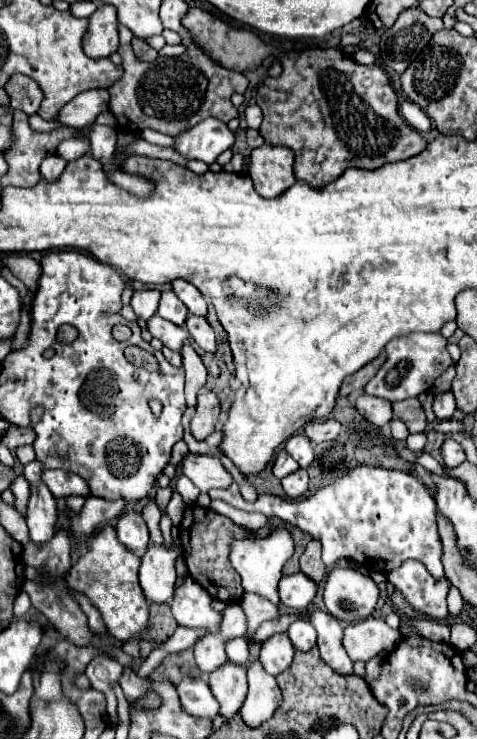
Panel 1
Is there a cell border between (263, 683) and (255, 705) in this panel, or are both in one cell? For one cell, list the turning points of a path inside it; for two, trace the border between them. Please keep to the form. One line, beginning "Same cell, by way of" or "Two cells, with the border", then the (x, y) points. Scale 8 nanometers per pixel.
Same cell, by way of (263, 695)

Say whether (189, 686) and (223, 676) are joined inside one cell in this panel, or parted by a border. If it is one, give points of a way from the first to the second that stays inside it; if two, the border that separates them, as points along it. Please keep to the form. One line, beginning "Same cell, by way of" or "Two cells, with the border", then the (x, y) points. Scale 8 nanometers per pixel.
Two cells, with the border (206, 677), (208, 685), (210, 686), (212, 693), (214, 694), (214, 697), (218, 700), (220, 706), (219, 714)

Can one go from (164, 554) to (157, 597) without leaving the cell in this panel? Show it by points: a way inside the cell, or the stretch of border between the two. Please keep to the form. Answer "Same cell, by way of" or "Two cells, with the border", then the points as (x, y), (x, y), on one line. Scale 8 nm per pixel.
Same cell, by way of (164, 576)

